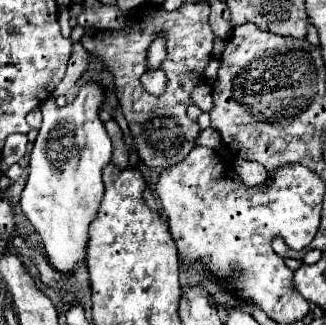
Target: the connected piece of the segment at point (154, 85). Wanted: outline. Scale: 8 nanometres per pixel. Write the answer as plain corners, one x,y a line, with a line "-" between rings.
158,69
144,73
141,77
141,83
145,91
152,95
160,96
165,92
167,77
161,69

